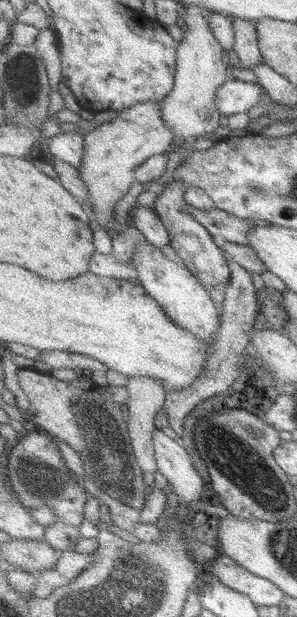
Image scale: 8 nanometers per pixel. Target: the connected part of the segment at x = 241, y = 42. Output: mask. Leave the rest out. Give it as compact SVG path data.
M241 18L234 19L236 29L235 58L237 64L245 69L254 71L254 66L260 66L265 61L258 37L256 23Z

